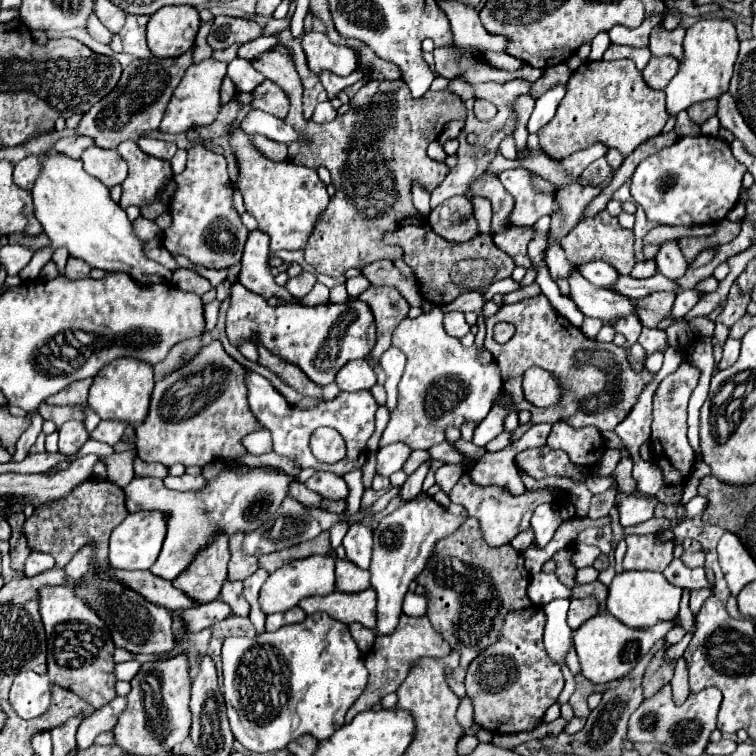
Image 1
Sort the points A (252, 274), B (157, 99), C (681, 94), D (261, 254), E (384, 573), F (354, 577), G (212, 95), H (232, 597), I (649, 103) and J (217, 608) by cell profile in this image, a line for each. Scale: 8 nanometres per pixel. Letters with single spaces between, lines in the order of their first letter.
A D
B
C
E
F
G
H
I
J

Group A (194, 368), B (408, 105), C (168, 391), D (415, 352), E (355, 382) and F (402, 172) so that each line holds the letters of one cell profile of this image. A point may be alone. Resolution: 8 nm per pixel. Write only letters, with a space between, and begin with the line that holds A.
A C
B F
D
E

